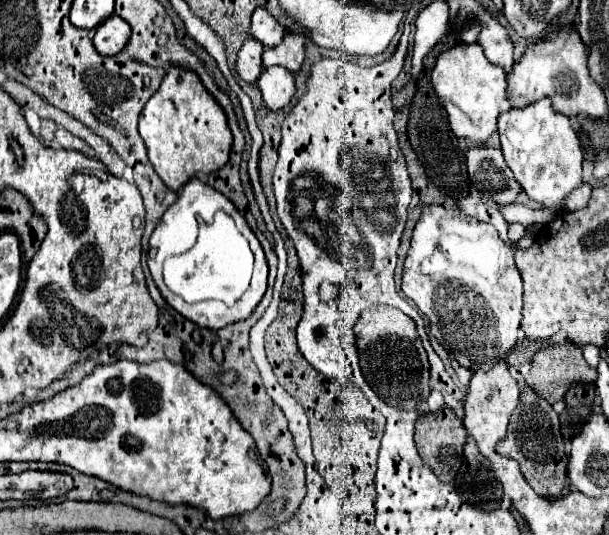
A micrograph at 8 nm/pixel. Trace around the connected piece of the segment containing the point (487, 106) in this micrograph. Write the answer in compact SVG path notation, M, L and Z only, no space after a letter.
M458 43L456 47L440 53L430 83L448 111L450 127L456 137L484 143L496 131L498 115L512 109L512 103L506 97L508 83L504 69L490 63L478 43Z

